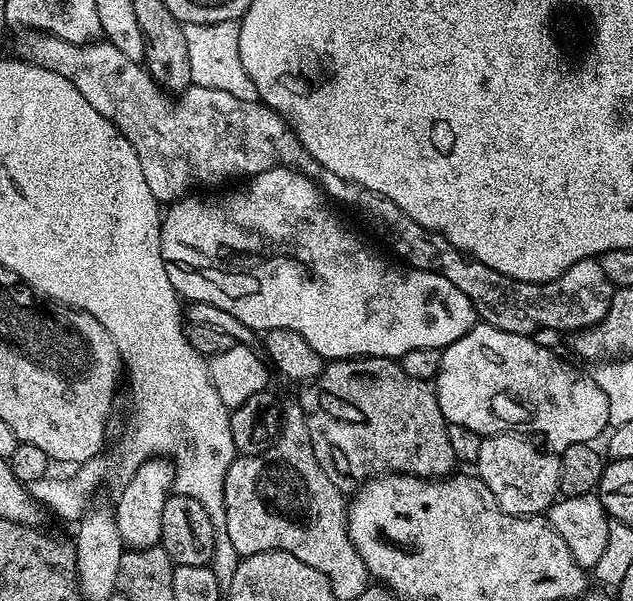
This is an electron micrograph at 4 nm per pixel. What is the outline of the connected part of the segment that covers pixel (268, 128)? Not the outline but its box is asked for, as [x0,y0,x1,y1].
[16,33,614,337]

